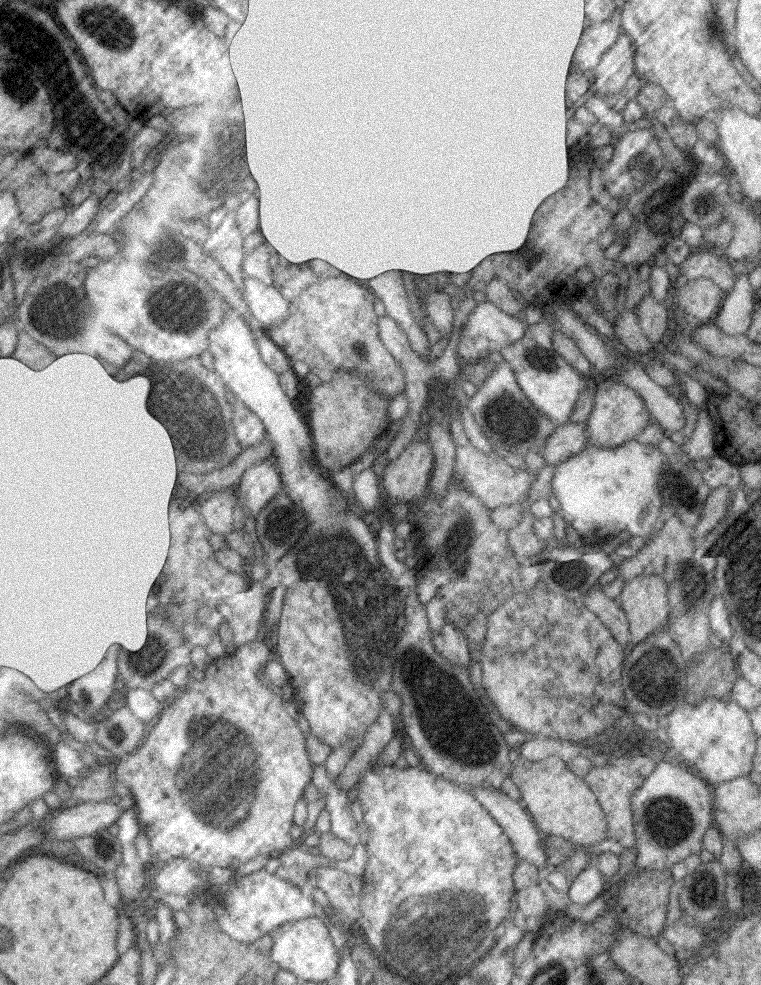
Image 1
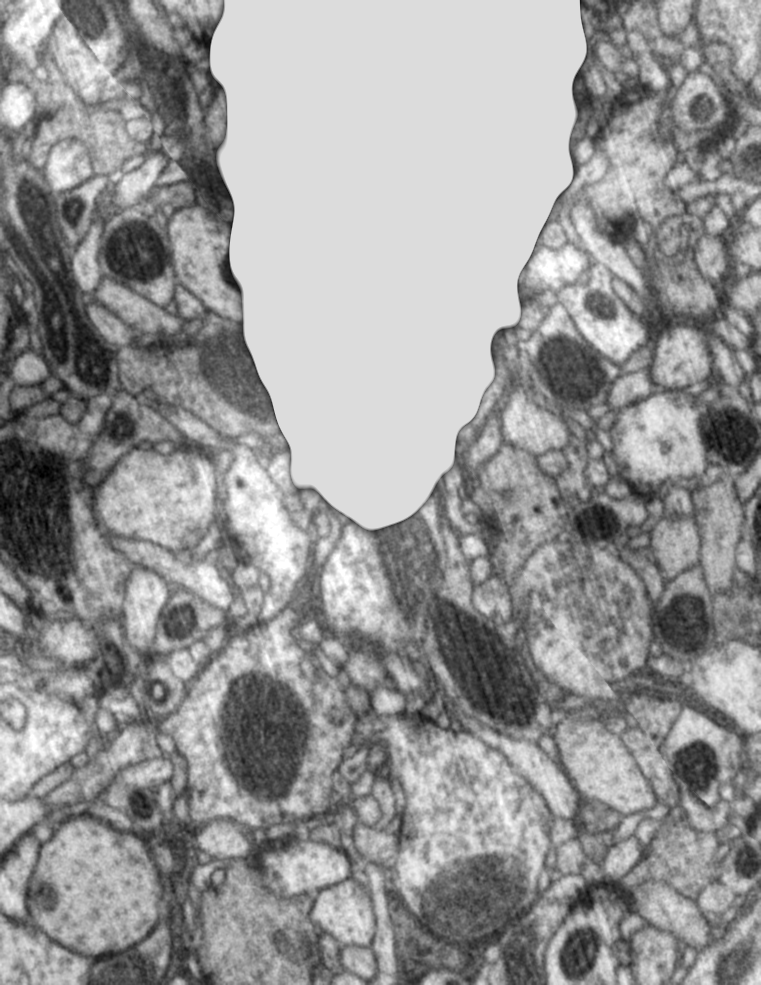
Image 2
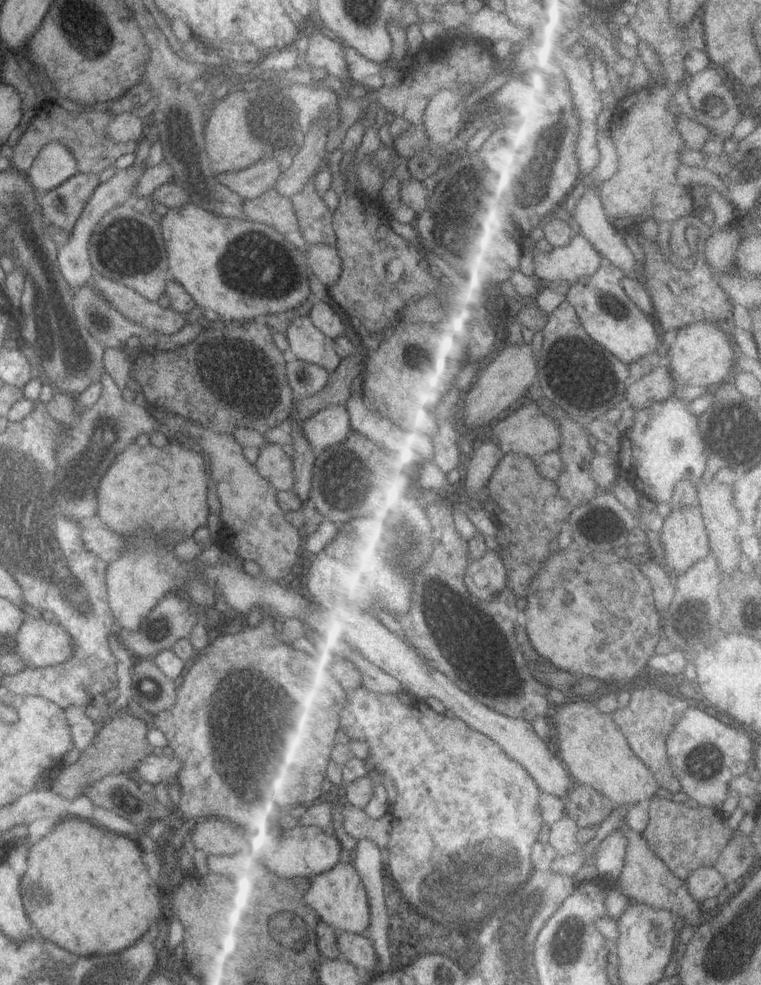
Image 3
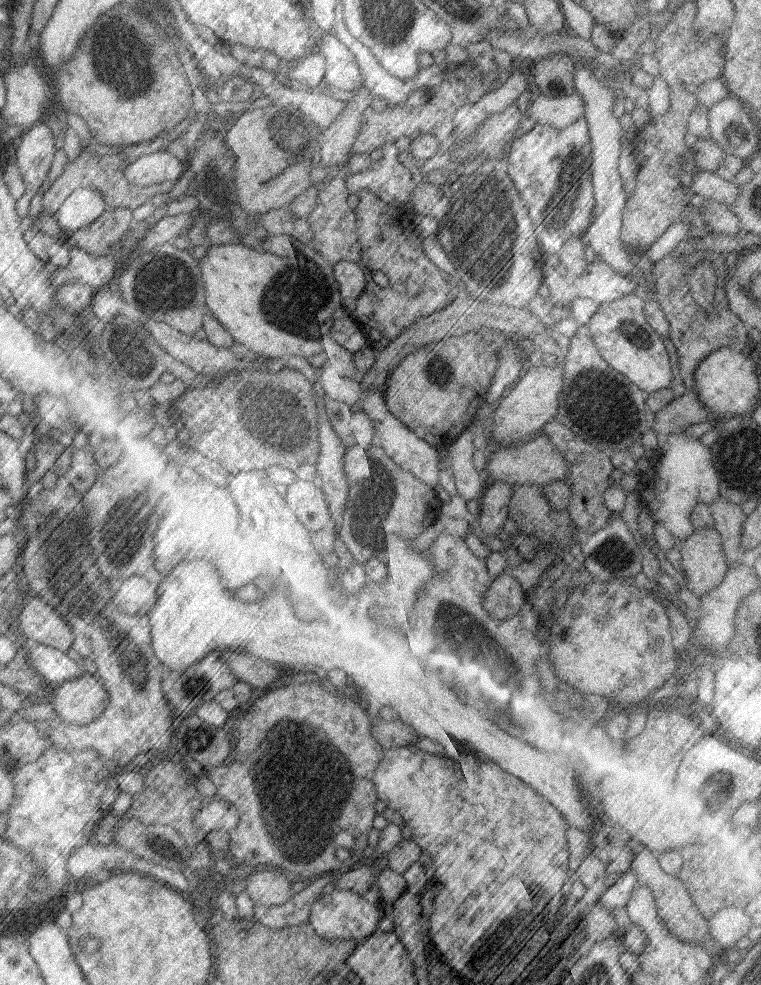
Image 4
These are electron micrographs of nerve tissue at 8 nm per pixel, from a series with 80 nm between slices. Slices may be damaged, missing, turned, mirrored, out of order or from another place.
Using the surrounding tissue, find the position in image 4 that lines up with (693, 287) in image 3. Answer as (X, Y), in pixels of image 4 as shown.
(713, 317)

